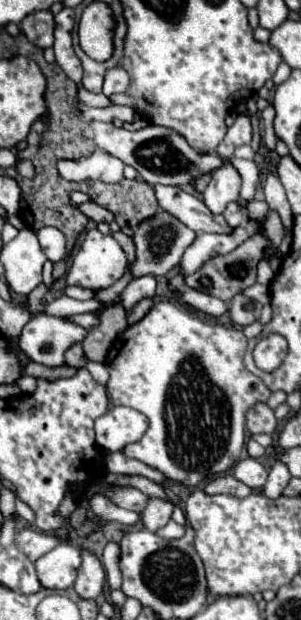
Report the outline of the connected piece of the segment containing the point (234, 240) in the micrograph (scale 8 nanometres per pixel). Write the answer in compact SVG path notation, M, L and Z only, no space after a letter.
M249 219L245 227L235 227L231 233L199 233L195 243L185 251L181 259L181 269L185 275L191 275L191 271L197 271L207 259L215 255L225 255L237 249L243 241L251 239L259 229L263 227L263 221Z

